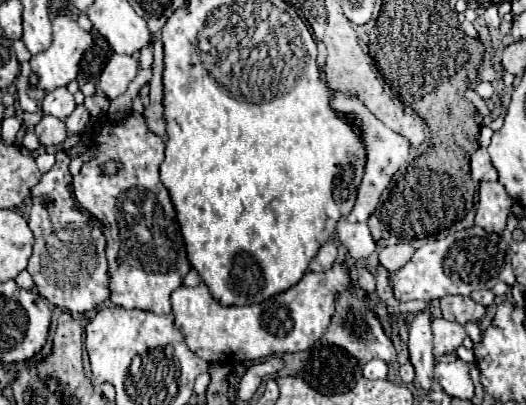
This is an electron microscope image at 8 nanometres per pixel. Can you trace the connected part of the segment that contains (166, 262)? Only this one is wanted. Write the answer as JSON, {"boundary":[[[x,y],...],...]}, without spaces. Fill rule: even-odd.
{"boundary":[[[131,111],[121,121],[103,119],[99,125],[95,139],[93,139],[93,153],[95,157],[91,161],[85,161],[81,171],[73,177],[73,197],[83,209],[83,213],[97,219],[103,227],[105,235],[105,253],[109,263],[109,291],[111,291],[111,303],[123,307],[123,309],[143,309],[151,311],[155,315],[165,315],[171,311],[169,297],[171,293],[183,285],[183,277],[191,269],[187,261],[187,251],[183,245],[183,237],[177,225],[175,209],[171,205],[169,191],[159,179],[159,165],[163,161],[163,149],[165,149],[165,137],[149,131],[145,119],[141,113]],[[107,161],[121,163],[121,169],[115,175],[103,175],[101,165]]]}

